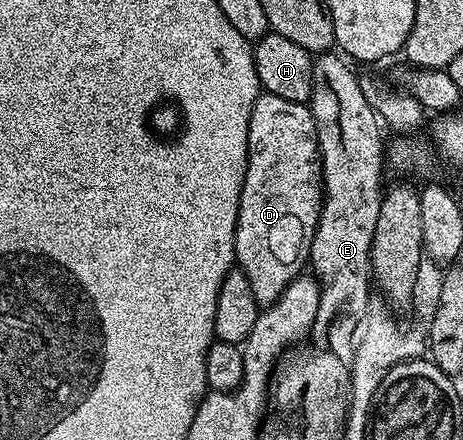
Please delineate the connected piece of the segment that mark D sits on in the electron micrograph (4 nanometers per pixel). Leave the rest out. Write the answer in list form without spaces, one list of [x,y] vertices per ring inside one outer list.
[[[262,93],[250,113],[250,129],[248,130],[248,168],[246,177],[242,185],[242,197],[240,198],[240,208],[238,209],[238,221],[236,222],[236,263],[239,270],[250,277],[250,289],[254,289],[254,297],[257,303],[267,305],[273,303],[275,299],[283,293],[286,285],[290,285],[292,279],[297,279],[300,274],[309,266],[308,254],[314,241],[314,233],[318,225],[320,216],[320,204],[322,202],[322,172],[320,170],[320,146],[316,136],[316,126],[312,116],[311,106],[294,101],[286,101],[286,97],[274,97],[273,95]]]

